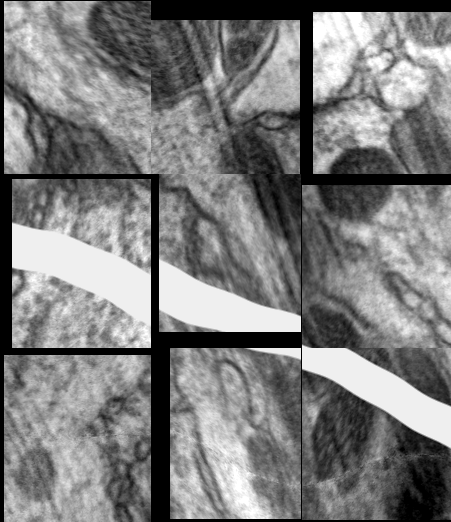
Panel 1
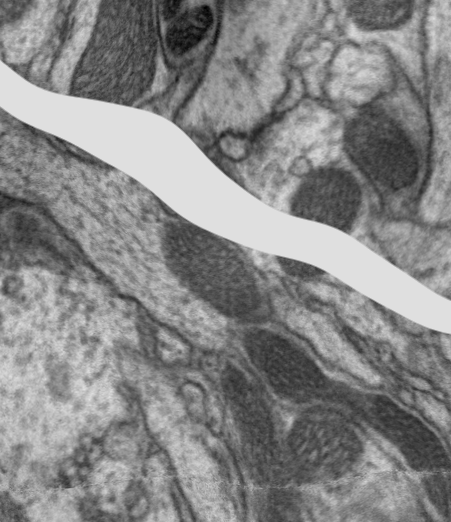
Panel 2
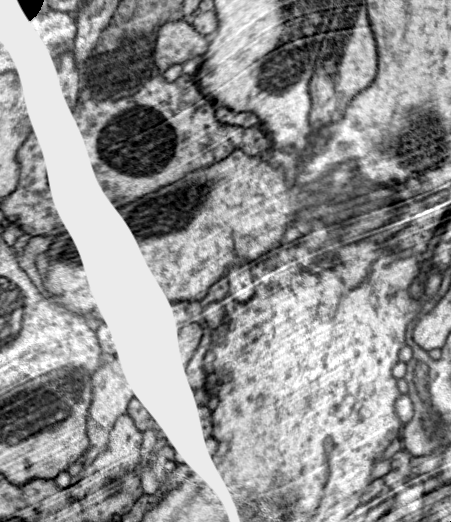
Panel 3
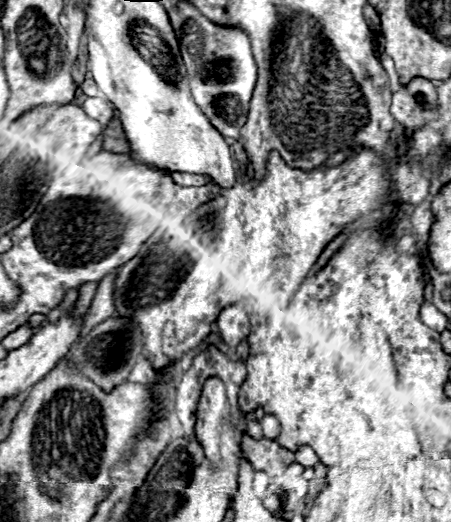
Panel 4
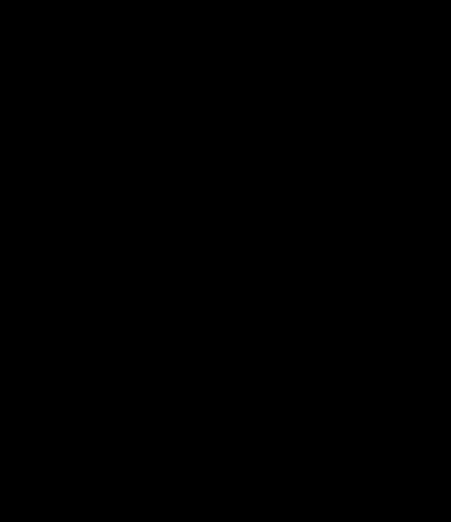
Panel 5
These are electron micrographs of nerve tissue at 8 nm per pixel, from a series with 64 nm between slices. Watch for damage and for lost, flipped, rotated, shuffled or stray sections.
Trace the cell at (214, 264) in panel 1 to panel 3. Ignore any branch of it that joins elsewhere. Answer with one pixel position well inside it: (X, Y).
(239, 279)

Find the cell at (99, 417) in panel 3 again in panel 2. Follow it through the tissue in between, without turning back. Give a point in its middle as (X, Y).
(194, 395)

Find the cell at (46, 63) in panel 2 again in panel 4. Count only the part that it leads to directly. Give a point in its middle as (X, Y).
(412, 106)

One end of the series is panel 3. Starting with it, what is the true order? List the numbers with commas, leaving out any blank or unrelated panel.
3, 4, 1, 2

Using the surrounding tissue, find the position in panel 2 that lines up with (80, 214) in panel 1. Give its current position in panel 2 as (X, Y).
(12, 269)

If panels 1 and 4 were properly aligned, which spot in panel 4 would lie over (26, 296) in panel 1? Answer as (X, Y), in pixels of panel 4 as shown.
(413, 325)

